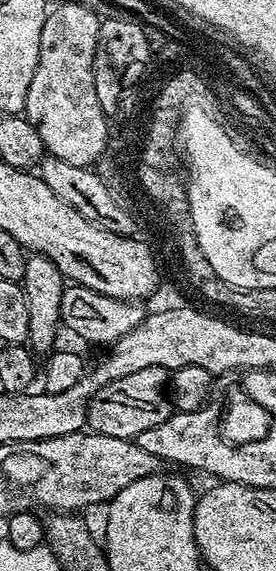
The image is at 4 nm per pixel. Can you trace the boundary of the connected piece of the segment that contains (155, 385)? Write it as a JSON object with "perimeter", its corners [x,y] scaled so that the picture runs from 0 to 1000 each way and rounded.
{"perimeter":[[[529,641],[529,648],[486,648],[486,655],[457,655],[457,662],[399,669],[370,676],[355,690],[341,690],[341,697],[319,706],[315,748],[399,767],[493,771],[518,755],[601,739],[627,720],[612,646]]]}

